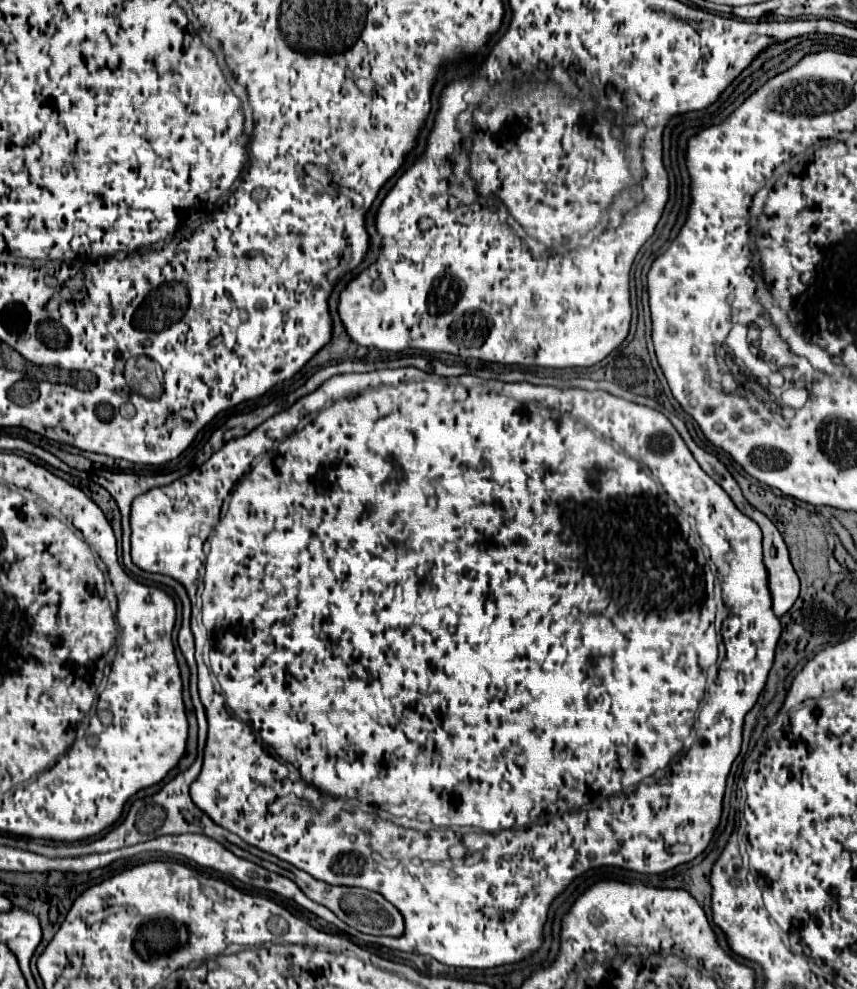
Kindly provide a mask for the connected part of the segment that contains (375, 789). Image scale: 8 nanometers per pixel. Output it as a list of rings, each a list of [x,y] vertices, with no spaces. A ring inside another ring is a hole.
[[[416,367],[336,375],[336,377],[328,379],[326,383],[322,383],[314,393],[304,395],[302,399],[298,399],[292,407],[288,407],[288,409],[276,413],[274,417],[266,419],[252,433],[224,443],[224,447],[220,451],[216,451],[206,463],[202,463],[200,467],[196,467],[188,475],[176,479],[174,483],[170,483],[166,487],[154,487],[148,493],[138,495],[132,501],[130,527],[132,527],[132,561],[134,561],[134,565],[140,567],[142,571],[162,573],[162,575],[168,575],[168,577],[184,583],[192,606],[196,606],[196,603],[198,603],[200,567],[206,559],[206,563],[204,563],[204,589],[202,589],[202,623],[208,631],[208,641],[210,641],[210,665],[208,663],[198,663],[198,689],[200,689],[202,705],[210,703],[210,699],[212,699],[212,703],[216,703],[216,699],[220,699],[218,695],[222,695],[222,697],[226,697],[226,709],[222,709],[222,721],[214,721],[214,725],[208,725],[208,739],[206,739],[206,747],[204,747],[202,771],[200,771],[198,779],[190,785],[192,801],[196,803],[196,807],[206,811],[206,815],[210,819],[214,819],[216,825],[236,833],[248,845],[254,845],[254,847],[258,847],[258,849],[262,849],[262,851],[266,851],[266,853],[270,853],[270,855],[274,855],[282,861],[292,863],[294,867],[310,873],[314,879],[324,881],[324,883],[332,883],[332,885],[350,885],[350,887],[370,889],[370,891],[376,891],[376,893],[384,895],[388,901],[392,901],[392,905],[398,907],[398,911],[406,917],[406,937],[396,937],[396,939],[390,937],[388,939],[386,936],[377,937],[362,935],[362,933],[350,935],[356,938],[355,940],[358,941],[359,945],[377,945],[396,951],[406,951],[406,953],[430,955],[436,961],[440,961],[442,965],[450,965],[450,967],[490,969],[490,967],[518,963],[518,961],[528,959],[530,955],[534,955],[542,947],[542,941],[544,941],[542,939],[542,929],[544,929],[544,923],[546,923],[546,917],[548,917],[548,909],[550,909],[552,901],[578,875],[586,873],[588,869],[596,869],[596,867],[620,867],[620,869],[630,869],[630,871],[636,871],[636,873],[658,875],[658,873],[674,869],[682,863],[692,861],[694,857],[698,857],[708,847],[708,843],[714,835],[714,829],[720,823],[726,777],[730,773],[730,767],[732,767],[734,759],[740,753],[744,715],[754,707],[760,691],[766,685],[766,677],[768,677],[768,671],[770,671],[772,661],[774,661],[774,651],[776,651],[776,643],[778,643],[780,633],[782,633],[782,625],[780,625],[780,619],[772,611],[768,571],[766,571],[766,565],[762,561],[762,531],[760,531],[758,523],[752,521],[750,517],[746,517],[734,505],[734,501],[724,493],[724,489],[704,473],[704,469],[698,465],[698,461],[694,459],[694,455],[690,453],[690,449],[682,441],[680,433],[664,417],[664,413],[660,413],[656,409],[650,409],[650,407],[644,407],[644,405],[638,405],[638,403],[632,403],[632,401],[626,401],[626,399],[620,399],[620,397],[614,397],[606,391],[556,389],[556,387],[538,387],[538,385],[530,385],[530,383],[486,381],[486,379],[472,377],[472,375],[462,375],[462,377],[454,377],[454,379],[440,379],[432,373],[424,373]],[[644,468],[650,469],[652,477],[644,471]],[[230,493],[232,493],[232,499],[228,503],[228,511],[220,517],[222,503]],[[210,531],[214,531],[212,551],[206,555],[202,545],[210,537]],[[704,549],[708,549],[708,555],[710,555],[708,559],[716,565],[716,576],[720,581],[720,587],[722,587],[722,601],[728,607],[728,617],[724,619],[719,631],[719,636],[722,636],[722,641],[726,645],[726,657],[720,663],[716,683],[708,691],[706,691],[706,673],[708,673],[708,667],[714,665],[716,659],[718,659],[716,645],[719,644],[719,638],[716,629],[714,629],[714,613],[716,613],[714,585],[716,585],[716,579],[714,579],[714,569],[708,563]],[[700,701],[702,701],[699,712],[700,718],[694,724],[694,715],[696,715],[696,709],[698,709]],[[692,727],[696,731],[698,741],[694,741],[694,745],[682,753],[684,741],[690,735]],[[220,771],[224,771],[222,779],[218,777]],[[300,779],[306,781],[308,785],[316,787],[322,793],[328,793],[328,795],[334,795],[334,797],[358,799],[366,805],[372,805],[374,809],[388,811],[394,817],[410,817],[410,819],[418,819],[418,821],[428,821],[436,827],[440,827],[440,825],[444,825],[444,827],[454,827],[454,825],[476,827],[480,831],[474,833],[474,835],[480,837],[480,843],[470,845],[470,851],[482,853],[482,859],[476,865],[468,867],[462,859],[448,859],[448,855],[414,855],[412,857],[412,853],[406,853],[406,863],[398,863],[396,867],[386,867],[380,861],[372,859],[372,849],[368,849],[368,845],[362,845],[362,841],[350,841],[350,837],[346,837],[346,835],[330,835],[330,821],[314,819],[314,811],[280,811],[280,813],[270,813],[268,811],[268,805],[274,803],[278,797],[294,793]],[[216,781],[224,781],[222,789],[216,789]]]

